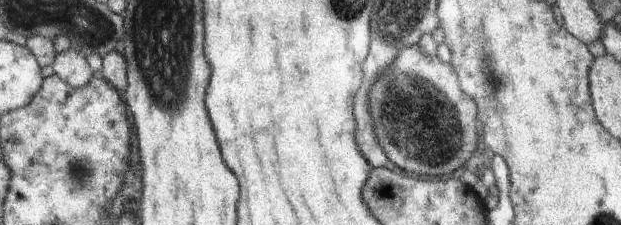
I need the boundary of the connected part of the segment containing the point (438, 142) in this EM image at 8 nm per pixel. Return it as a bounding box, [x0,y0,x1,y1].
[370,45,481,175]

